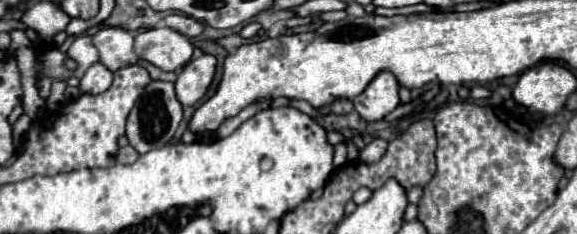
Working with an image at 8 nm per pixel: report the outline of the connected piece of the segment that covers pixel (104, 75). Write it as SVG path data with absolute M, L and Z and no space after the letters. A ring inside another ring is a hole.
M95 63L87 69L87 73L83 75L81 79L81 93L89 93L89 95L99 95L99 93L105 93L105 89L109 89L113 81L113 73L101 65L101 63Z

